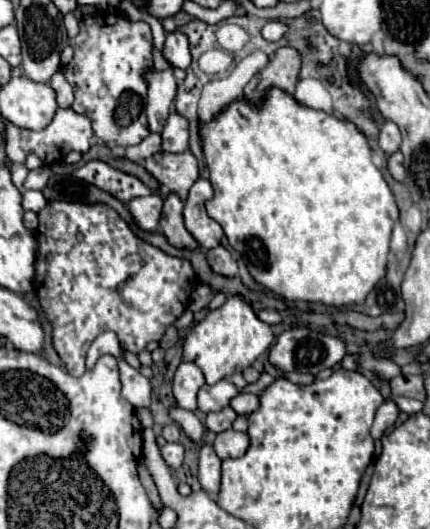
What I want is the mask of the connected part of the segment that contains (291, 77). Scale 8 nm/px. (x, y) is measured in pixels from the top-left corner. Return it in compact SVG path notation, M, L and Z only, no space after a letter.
M279 48L275 56L269 60L269 64L251 78L243 98L249 104L259 106L269 88L281 88L283 92L293 94L295 84L299 80L299 68L299 52L293 48Z

